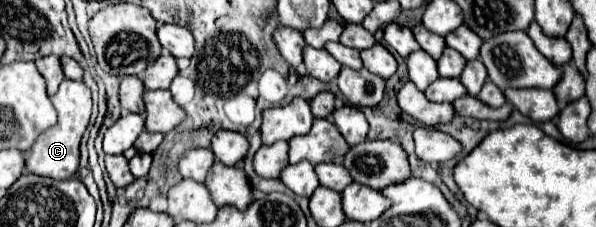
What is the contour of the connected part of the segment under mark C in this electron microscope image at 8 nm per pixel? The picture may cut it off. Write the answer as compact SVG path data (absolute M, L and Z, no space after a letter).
M64 80L60 84L58 92L52 96L52 104L58 112L58 122L52 128L48 128L46 132L42 132L38 136L38 140L34 142L34 146L30 148L30 154L26 156L26 170L36 174L36 176L64 180L64 178L72 178L78 170L78 162L80 162L78 148L80 148L80 140L82 140L82 134L88 126L90 112L92 112L90 88L84 82Z

